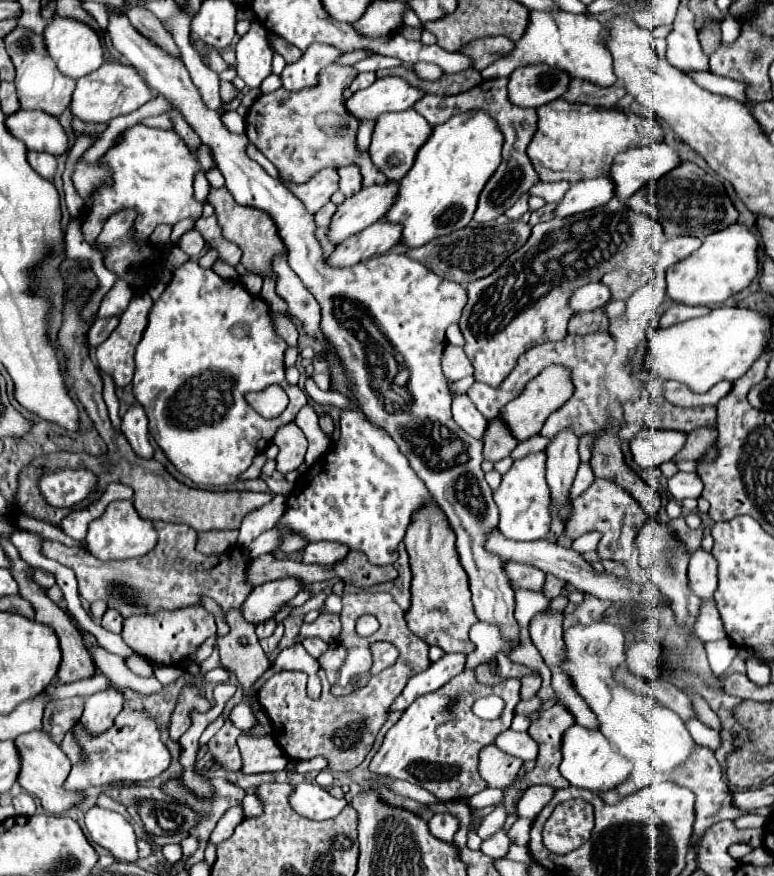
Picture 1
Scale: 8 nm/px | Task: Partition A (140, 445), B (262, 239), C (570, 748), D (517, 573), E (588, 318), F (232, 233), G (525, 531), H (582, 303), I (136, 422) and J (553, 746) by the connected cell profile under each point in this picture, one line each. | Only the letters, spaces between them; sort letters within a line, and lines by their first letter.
A I
B F
C
D
E
G
H
J

